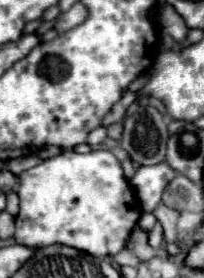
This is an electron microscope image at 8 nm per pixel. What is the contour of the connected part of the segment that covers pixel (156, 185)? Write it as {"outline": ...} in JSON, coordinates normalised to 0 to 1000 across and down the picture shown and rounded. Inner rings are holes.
{"outline":[[[814,583],[755,597],[691,597],[667,612],[637,662],[686,723],[696,763],[755,763],[755,748],[789,727],[804,676],[853,633],[863,619]]]}

